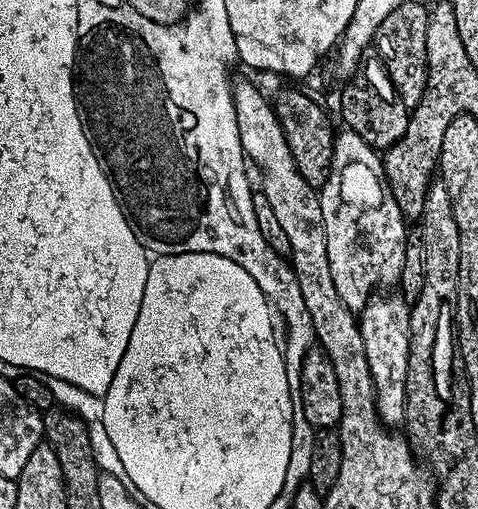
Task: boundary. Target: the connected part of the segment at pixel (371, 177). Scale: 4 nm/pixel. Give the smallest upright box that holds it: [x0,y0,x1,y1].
[318,128,410,312]

